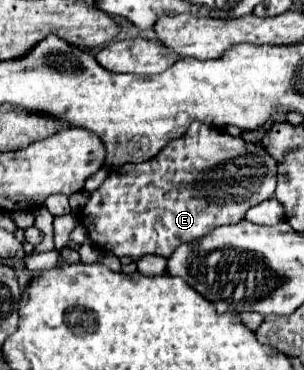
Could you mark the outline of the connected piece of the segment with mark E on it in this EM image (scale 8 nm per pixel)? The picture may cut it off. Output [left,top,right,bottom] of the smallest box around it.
[81,121,277,261]

